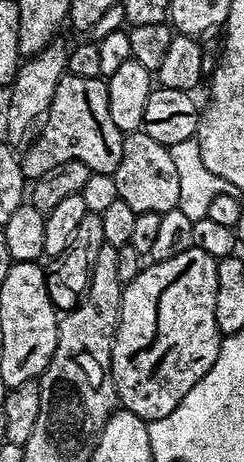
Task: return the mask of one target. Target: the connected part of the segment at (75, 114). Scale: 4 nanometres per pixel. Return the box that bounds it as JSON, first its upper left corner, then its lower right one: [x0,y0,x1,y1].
[21,74,124,181]

